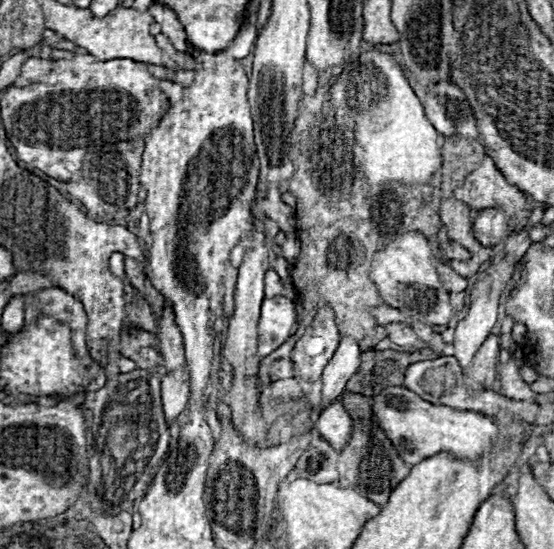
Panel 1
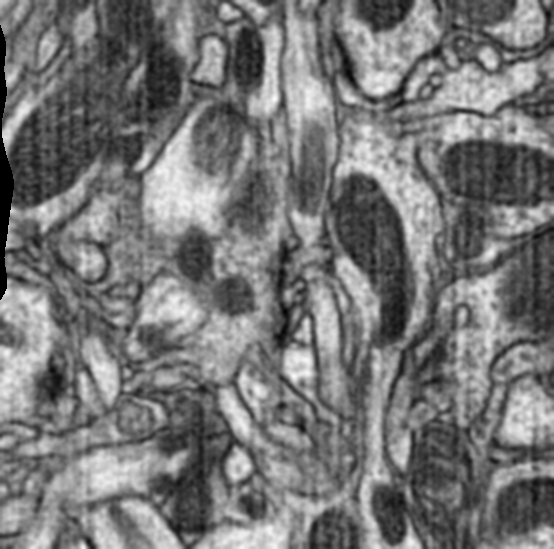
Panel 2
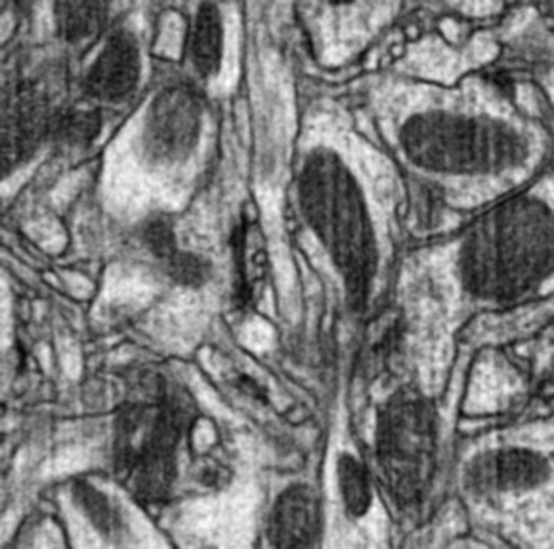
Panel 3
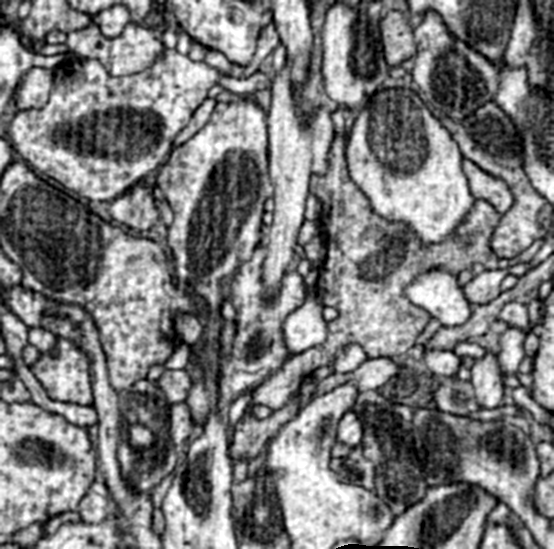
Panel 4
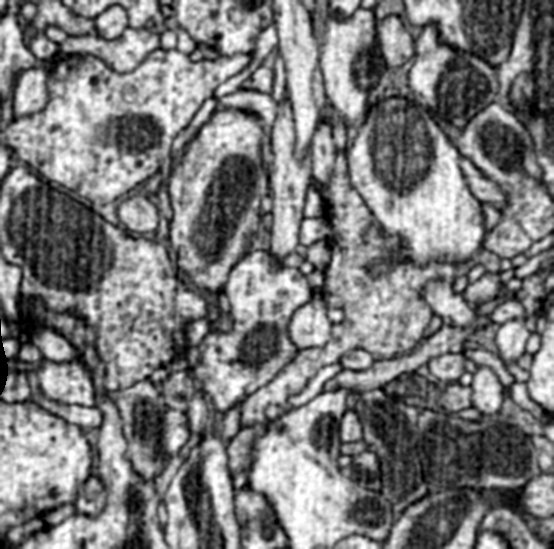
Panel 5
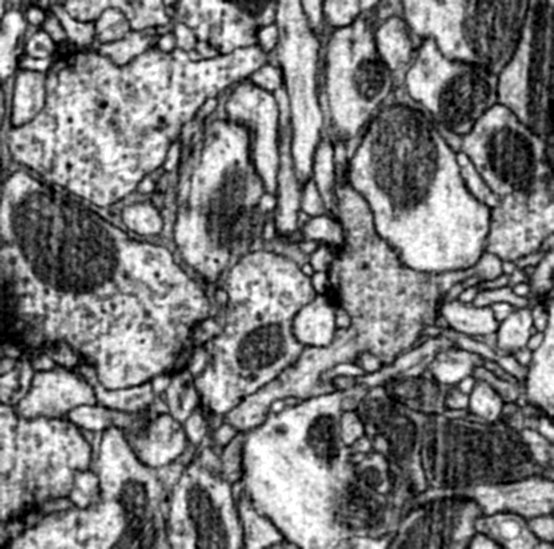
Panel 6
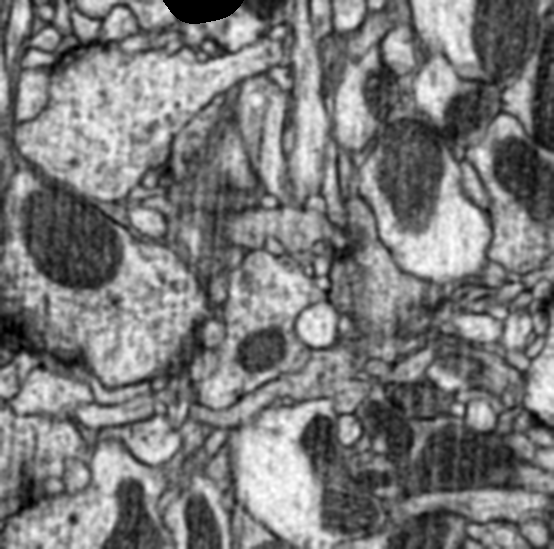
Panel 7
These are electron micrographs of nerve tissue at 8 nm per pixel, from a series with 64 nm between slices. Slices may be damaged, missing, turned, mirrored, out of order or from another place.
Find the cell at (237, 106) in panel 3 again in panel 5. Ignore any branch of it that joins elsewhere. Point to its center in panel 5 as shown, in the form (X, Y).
(323, 149)

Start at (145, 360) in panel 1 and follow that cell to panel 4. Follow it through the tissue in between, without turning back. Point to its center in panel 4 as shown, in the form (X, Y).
(176, 383)

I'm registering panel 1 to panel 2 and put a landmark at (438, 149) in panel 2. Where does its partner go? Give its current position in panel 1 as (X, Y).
(148, 97)

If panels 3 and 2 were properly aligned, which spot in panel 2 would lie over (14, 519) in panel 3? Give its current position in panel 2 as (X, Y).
(48, 543)

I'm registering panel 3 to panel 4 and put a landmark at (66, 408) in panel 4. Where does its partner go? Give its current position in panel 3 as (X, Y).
(487, 421)

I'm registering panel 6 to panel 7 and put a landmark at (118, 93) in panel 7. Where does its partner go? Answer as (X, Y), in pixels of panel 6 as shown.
(112, 97)

